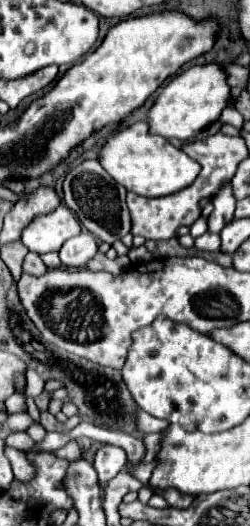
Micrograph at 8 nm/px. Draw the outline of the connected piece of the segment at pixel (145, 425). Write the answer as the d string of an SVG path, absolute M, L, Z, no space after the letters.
M142 410L136 412L134 422L136 422L138 432L142 432L142 434L150 434L150 432L156 432L156 430L164 430L164 428L168 426L166 420L158 420L158 418L154 418L154 416L142 412Z

